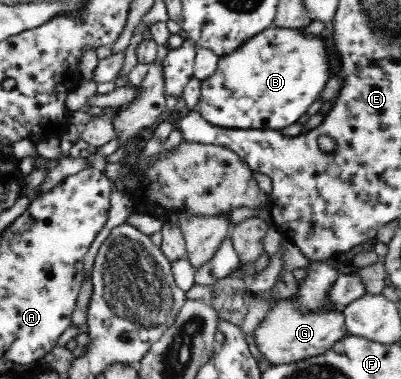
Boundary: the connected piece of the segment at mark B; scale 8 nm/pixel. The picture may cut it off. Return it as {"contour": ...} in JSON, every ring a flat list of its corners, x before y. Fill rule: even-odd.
{"contour":[[270,27,258,33,228,55,220,56,216,73,201,80,202,97,198,110,210,124,220,128,249,130,279,130,297,123,308,111,308,107,320,99,328,80,336,74,337,65,333,53,328,52,322,37,304,35,299,29,280,29]]}

